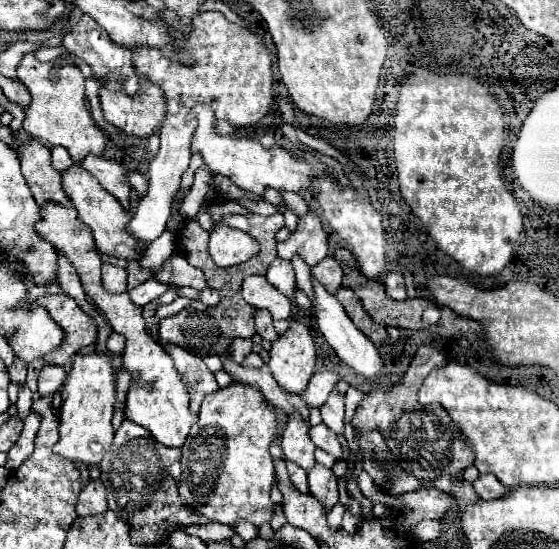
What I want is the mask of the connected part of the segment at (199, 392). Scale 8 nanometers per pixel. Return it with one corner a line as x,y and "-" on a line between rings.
166,346
166,352
172,356
174,366
188,388
188,394
192,394
192,412
198,414
202,398
220,388
214,374
208,370
202,358
190,354
188,350
182,350
180,346

